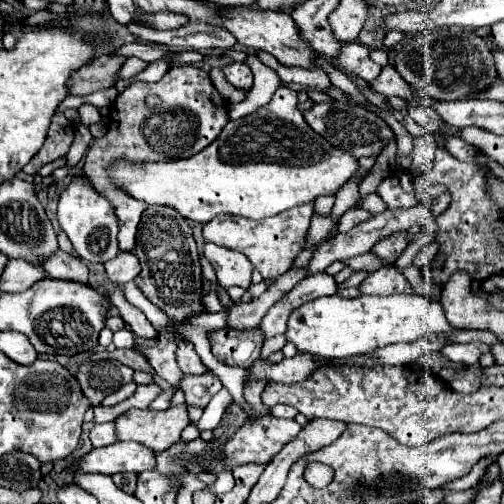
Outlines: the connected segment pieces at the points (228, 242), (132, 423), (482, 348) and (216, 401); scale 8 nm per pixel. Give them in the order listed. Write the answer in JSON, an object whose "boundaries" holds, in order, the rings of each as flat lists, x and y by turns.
{"boundaries":[[[305,204,263,220,245,220,241,216,217,216,217,220,211,220,203,226,203,238,205,242,213,242,217,246,245,254,251,264,263,274,263,279,275,280,290,269,295,258,304,249,313,214,313,204]],[[171,406,165,412,153,410,127,410,117,420,117,438,119,440,135,440,145,444,153,452,163,452,179,442,181,432,191,418,187,414,187,406]],[[471,342,471,344,451,344,451,346,445,346,441,350,443,358,451,360,451,362,465,362,467,366,475,364,479,360,481,354,489,352,489,346,483,344,483,342]],[[219,390,219,392,211,398,211,402,209,402,209,406,205,408,203,416,199,418,199,422,195,424,195,426,199,428,199,432,203,432,203,430,213,430,213,428,219,424,219,420,221,420,221,416,223,416,223,412,225,412,225,408,227,408,229,402,233,402,231,394,229,394,227,390]]]}

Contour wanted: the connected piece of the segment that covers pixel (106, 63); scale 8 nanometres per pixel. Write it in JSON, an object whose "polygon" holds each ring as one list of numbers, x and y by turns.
{"polygon":[[103,54,93,58,91,64,77,70,73,74,73,80,69,82,71,94,85,96,103,88,111,88,117,84,117,74,121,66,125,64,127,56,115,56,115,54]]}

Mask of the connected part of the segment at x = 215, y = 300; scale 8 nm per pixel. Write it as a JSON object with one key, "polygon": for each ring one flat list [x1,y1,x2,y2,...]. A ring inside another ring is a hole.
{"polygon":[[217,292,205,294,205,296,203,296,203,304,205,304,205,310,207,310,207,312,217,312,217,310,227,308,227,306,219,300,219,294,217,294]]}

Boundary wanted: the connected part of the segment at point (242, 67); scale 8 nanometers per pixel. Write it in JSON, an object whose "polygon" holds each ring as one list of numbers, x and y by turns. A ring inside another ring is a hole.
{"polygon":[[233,62,233,64,225,66,223,72,225,72,227,82,233,84,235,88,239,88,243,92,251,90,251,86,253,86,253,72,251,72,251,68,245,62]]}

